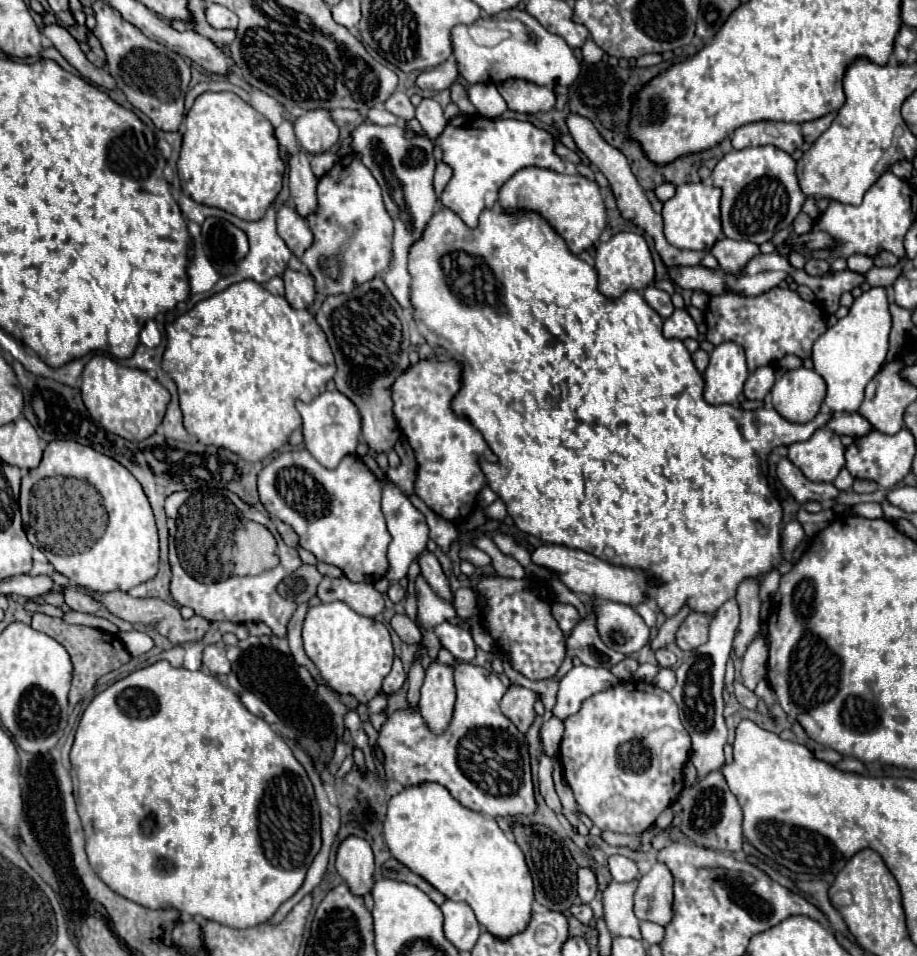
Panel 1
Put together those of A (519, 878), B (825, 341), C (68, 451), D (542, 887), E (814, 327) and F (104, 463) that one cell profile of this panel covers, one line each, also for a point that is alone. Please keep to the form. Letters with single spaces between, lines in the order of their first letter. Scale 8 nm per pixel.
A
B
C F
D
E

